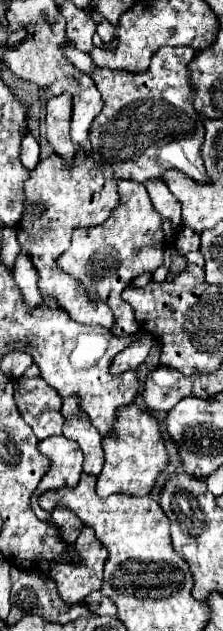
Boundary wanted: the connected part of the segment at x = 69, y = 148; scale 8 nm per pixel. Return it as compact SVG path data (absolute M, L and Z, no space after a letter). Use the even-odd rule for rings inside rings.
M61 94L47 100L45 124L47 124L47 142L53 146L55 154L65 160L65 166L71 168L75 156L75 146L69 138L69 120L71 120L71 96Z

